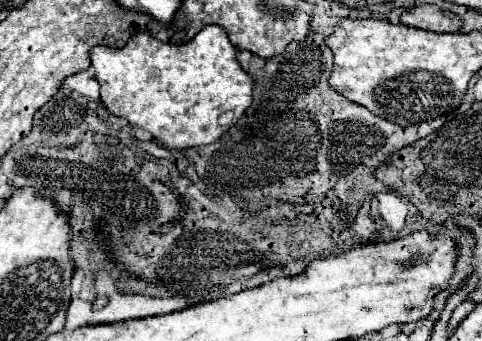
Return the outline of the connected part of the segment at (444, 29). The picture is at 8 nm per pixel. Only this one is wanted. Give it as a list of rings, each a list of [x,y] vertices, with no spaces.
[[[419,5],[401,15],[401,23],[435,33],[459,33],[463,21],[459,15],[439,9],[437,5]]]

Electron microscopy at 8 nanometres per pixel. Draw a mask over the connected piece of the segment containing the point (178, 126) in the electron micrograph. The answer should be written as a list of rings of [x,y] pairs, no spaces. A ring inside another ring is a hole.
[[[207,25],[189,43],[179,45],[163,43],[149,33],[137,33],[121,49],[105,47],[105,55],[95,51],[91,53],[91,67],[95,69],[95,79],[101,87],[103,105],[109,113],[125,117],[131,125],[149,131],[167,149],[189,149],[215,143],[229,127],[233,127],[241,119],[245,109],[251,105],[253,79],[241,69],[237,51],[219,25]],[[223,115],[227,115],[227,125],[221,125]]]

